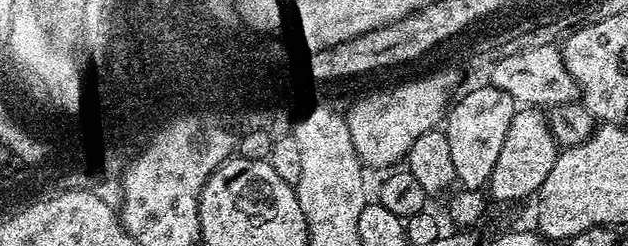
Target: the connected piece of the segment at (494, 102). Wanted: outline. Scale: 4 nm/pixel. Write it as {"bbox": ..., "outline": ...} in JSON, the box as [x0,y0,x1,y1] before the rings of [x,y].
{"bbox":[444,86,516,189],"outline":[[[493,86],[462,92],[459,97],[453,101],[444,120],[448,150],[452,150],[454,179],[463,189],[485,189],[490,183],[492,170],[496,170],[496,158],[500,158],[504,138],[508,138],[508,126],[512,126],[516,102],[512,94],[504,94],[504,90]]]}

